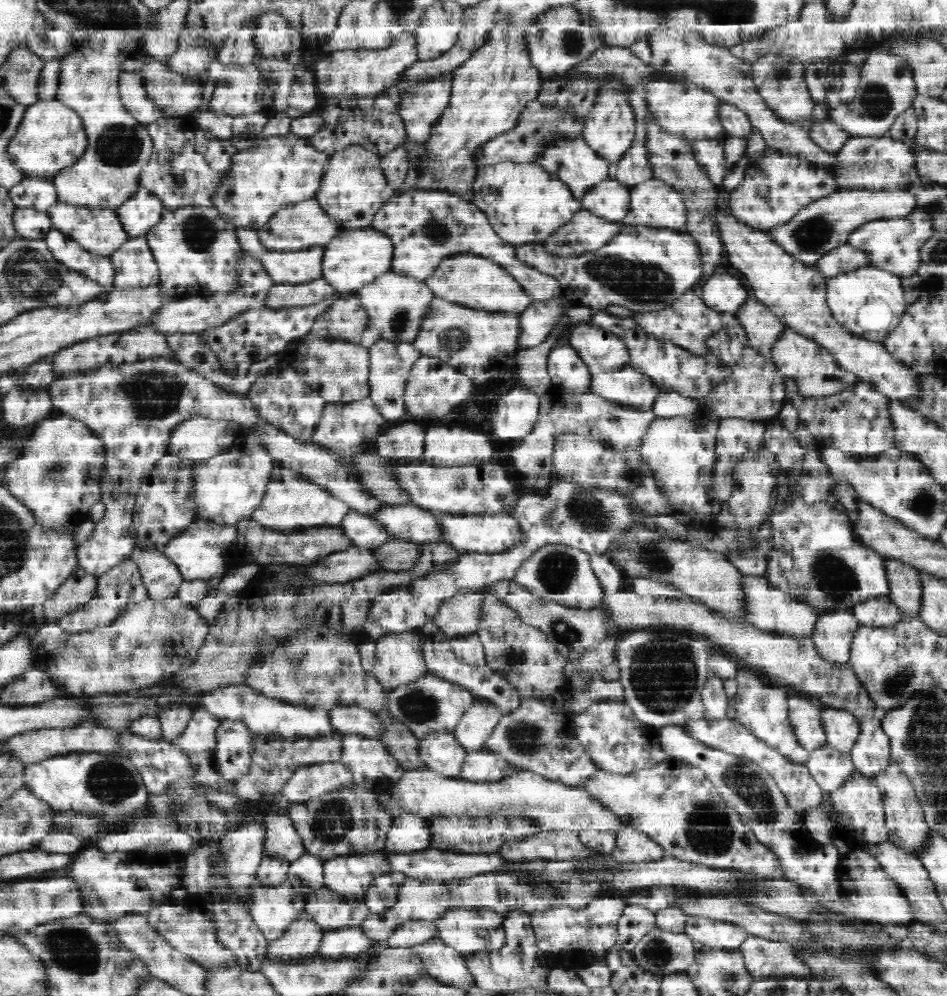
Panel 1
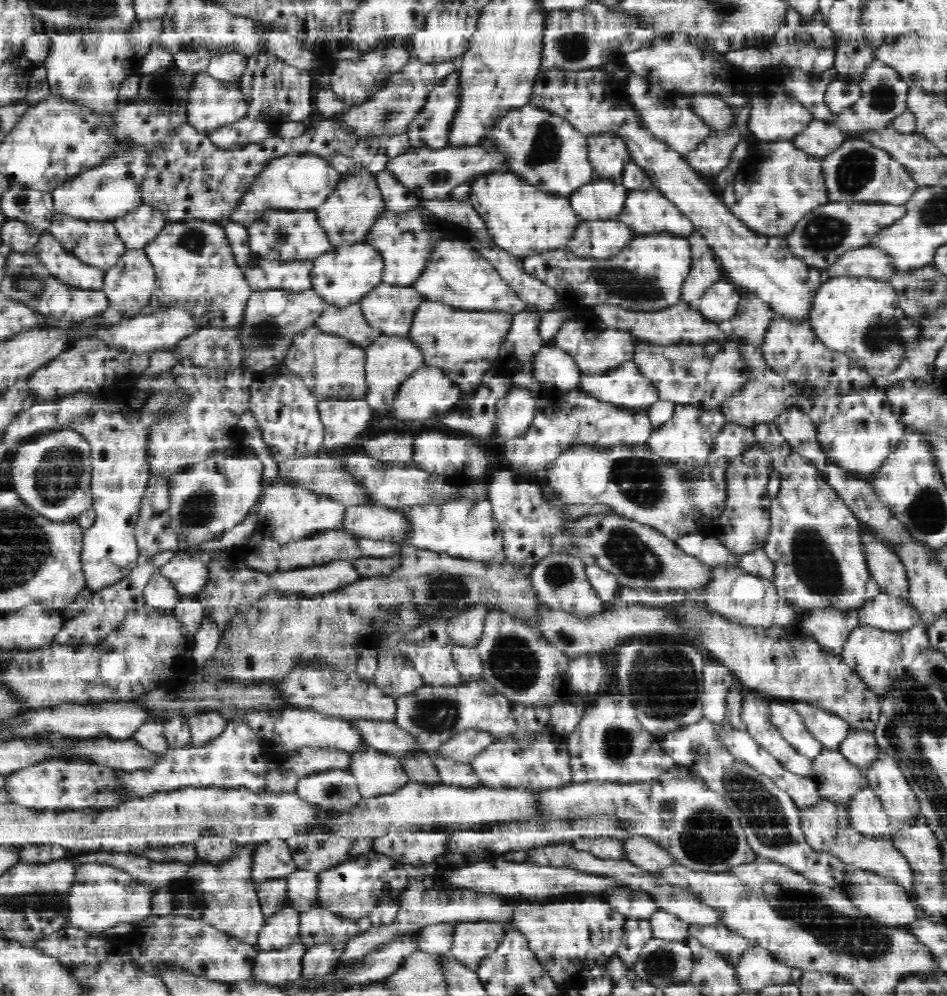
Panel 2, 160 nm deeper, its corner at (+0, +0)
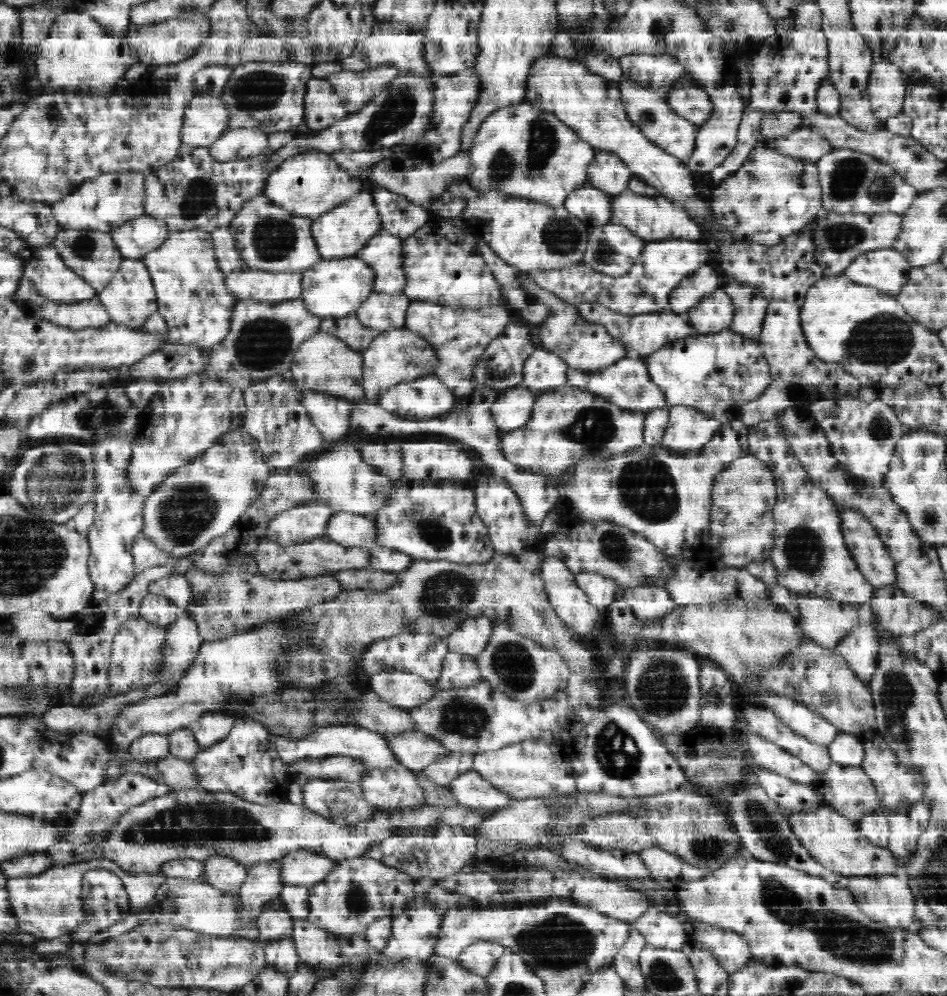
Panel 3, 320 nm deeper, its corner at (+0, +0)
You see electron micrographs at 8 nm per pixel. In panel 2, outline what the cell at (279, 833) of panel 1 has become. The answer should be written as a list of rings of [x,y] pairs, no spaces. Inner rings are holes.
[[[282,838],[260,842],[252,860],[251,875],[257,889],[260,882],[266,882],[268,878],[285,878],[297,870],[291,850]]]

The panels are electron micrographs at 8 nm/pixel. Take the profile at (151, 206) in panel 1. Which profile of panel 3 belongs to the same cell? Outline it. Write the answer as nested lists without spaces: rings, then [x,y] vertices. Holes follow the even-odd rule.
[[[142,214],[113,229],[111,237],[123,259],[143,260],[148,251],[156,250],[164,242],[168,233],[163,220]]]

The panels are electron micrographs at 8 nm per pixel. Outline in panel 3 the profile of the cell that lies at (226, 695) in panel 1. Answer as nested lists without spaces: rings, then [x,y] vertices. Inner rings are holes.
[[[330,724],[330,726],[320,726],[314,730],[314,734],[306,734],[304,738],[290,738],[270,734],[270,741],[276,747],[278,754],[282,756],[285,763],[300,760],[300,758],[322,758],[326,756],[349,756],[361,760],[366,766],[388,767],[400,764],[398,757],[388,748],[388,741],[384,740],[384,735],[360,727],[356,724]]]

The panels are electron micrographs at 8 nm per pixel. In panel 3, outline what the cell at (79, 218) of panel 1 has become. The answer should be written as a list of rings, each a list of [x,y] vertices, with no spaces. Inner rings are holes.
[[[60,226],[56,238],[52,243],[59,251],[60,258],[67,263],[68,268],[80,274],[80,278],[84,282],[91,283],[97,294],[108,286],[108,282],[112,280],[113,274],[120,268],[123,258],[111,237],[111,233],[102,230],[72,230],[71,228],[63,228]]]

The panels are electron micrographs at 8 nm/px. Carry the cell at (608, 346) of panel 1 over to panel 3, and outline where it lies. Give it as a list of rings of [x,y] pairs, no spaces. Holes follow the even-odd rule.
[[[525,274],[526,276],[522,276],[524,278],[523,286],[526,286],[528,297],[534,298],[536,303],[552,306],[551,316],[542,321],[542,326],[538,326],[538,342],[540,342],[542,349],[550,350],[560,358],[564,358],[564,362],[569,368],[576,368],[576,370],[603,369],[628,356],[626,346],[623,346],[619,338],[608,334],[604,326],[586,321],[580,316],[577,305],[560,302],[556,294],[541,289],[536,285],[536,281],[532,280],[532,275]]]

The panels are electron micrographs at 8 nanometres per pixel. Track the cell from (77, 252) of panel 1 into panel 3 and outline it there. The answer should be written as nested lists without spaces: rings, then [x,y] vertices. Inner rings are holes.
[[[52,243],[48,246],[25,248],[19,256],[22,259],[24,275],[35,283],[36,290],[44,298],[50,298],[52,302],[72,303],[97,297],[94,286],[84,282],[84,279],[80,278],[74,270],[68,268],[67,263],[60,258],[59,251]]]

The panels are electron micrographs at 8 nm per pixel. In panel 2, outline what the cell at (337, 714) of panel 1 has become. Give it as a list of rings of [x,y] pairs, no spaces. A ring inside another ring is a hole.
[[[354,718],[350,722],[360,731],[363,742],[376,750],[395,756],[399,761],[412,750],[422,751],[416,745],[412,734],[402,730],[395,722],[366,718]]]

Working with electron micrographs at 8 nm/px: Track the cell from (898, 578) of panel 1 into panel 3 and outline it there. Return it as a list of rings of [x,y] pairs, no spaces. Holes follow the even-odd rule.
[[[842,505],[840,514],[844,514],[844,543],[860,573],[876,589],[896,586],[895,561],[867,518],[858,512],[842,508]]]

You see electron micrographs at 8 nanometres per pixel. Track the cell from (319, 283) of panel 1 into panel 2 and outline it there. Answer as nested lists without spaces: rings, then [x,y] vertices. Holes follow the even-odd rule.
[[[311,288],[297,292],[278,289],[251,292],[247,300],[247,312],[239,328],[241,330],[239,341],[245,352],[242,369],[257,375],[261,371],[270,369],[270,366],[274,364],[282,366],[284,356],[288,348],[292,346],[294,336],[314,327],[316,319],[322,315],[326,305],[324,299]]]

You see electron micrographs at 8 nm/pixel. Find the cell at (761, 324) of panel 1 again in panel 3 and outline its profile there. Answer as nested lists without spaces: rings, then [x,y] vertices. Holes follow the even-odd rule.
[[[728,280],[723,289],[732,298],[735,308],[734,320],[729,328],[745,337],[758,340],[770,303],[768,299],[756,286],[744,286],[732,280]]]

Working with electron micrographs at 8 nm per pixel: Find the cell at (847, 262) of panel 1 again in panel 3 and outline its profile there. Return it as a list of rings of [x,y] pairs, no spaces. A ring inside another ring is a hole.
[[[890,248],[857,255],[843,274],[858,284],[872,286],[884,294],[896,297],[900,294],[900,288],[908,282],[908,272],[911,268],[908,259]]]

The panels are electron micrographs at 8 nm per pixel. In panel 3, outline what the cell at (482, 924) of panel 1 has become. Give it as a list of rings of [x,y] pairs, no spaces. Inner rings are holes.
[[[478,940],[466,946],[456,961],[466,970],[486,977],[502,958],[504,950],[505,948],[500,943],[493,940]]]

